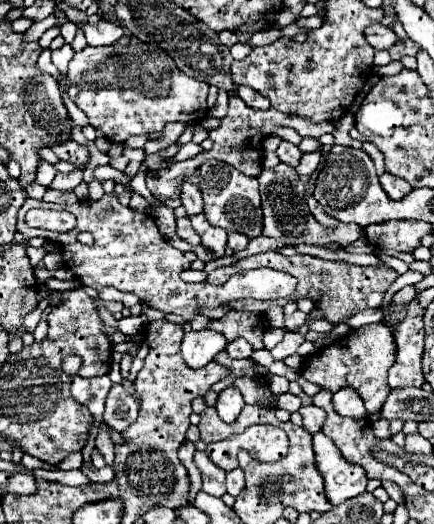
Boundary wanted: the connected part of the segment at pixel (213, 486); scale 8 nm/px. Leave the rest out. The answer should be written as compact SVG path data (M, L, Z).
M196 451L194 461L202 473L202 491L214 495L214 497L222 497L226 493L226 485L224 485L224 477L226 473L222 469L218 469L204 451Z

